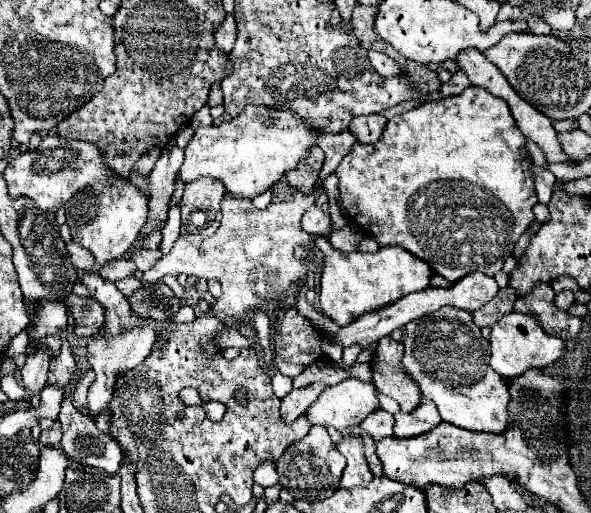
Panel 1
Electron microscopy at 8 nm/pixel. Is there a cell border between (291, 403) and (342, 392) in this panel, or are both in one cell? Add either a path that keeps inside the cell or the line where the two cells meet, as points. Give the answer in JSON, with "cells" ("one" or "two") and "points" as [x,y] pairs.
{"cells":"two","points":[[306,414],[309,407],[317,401],[319,395],[323,394],[326,386]]}

